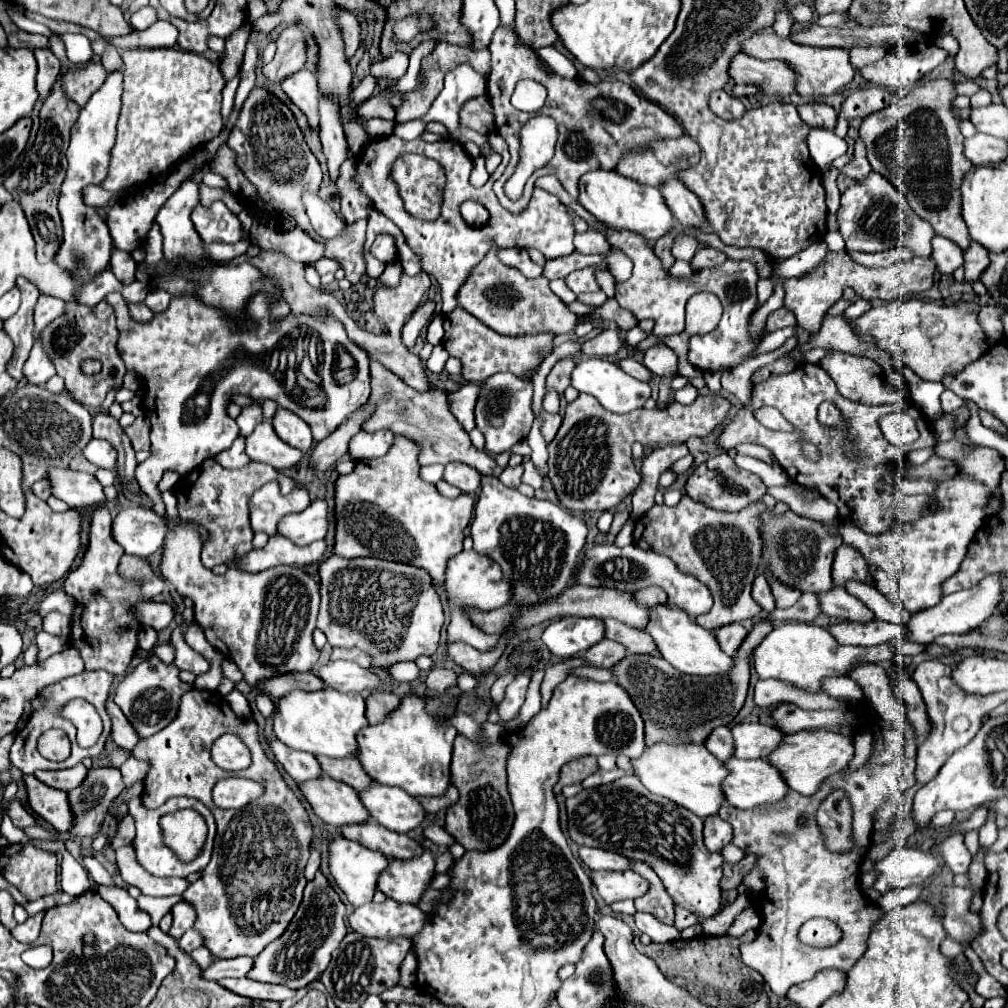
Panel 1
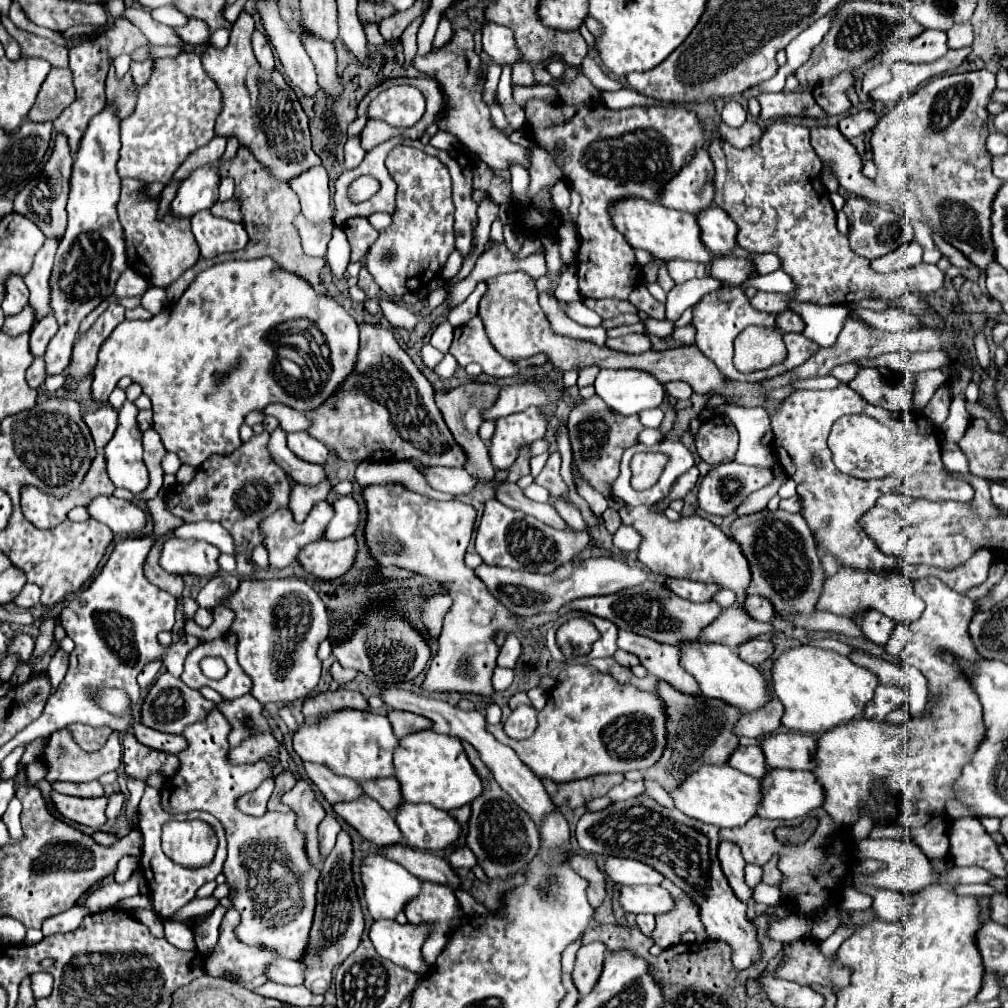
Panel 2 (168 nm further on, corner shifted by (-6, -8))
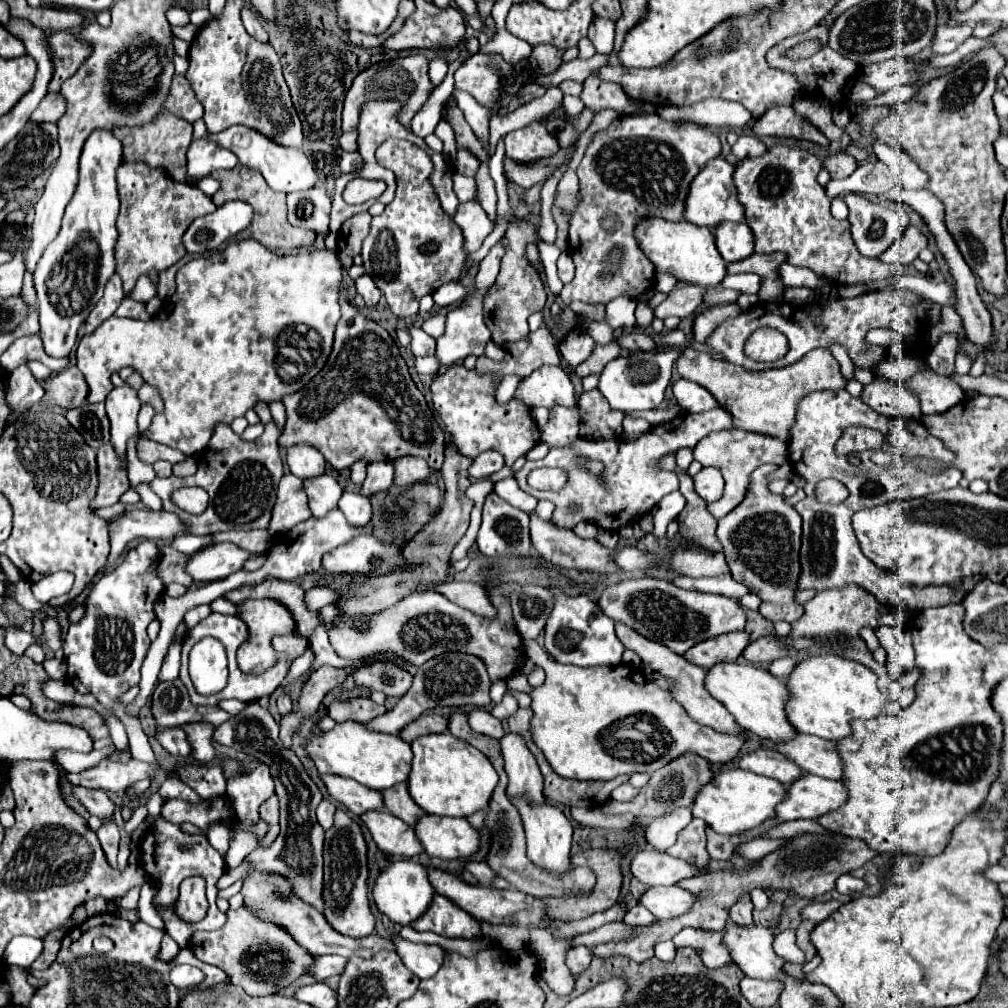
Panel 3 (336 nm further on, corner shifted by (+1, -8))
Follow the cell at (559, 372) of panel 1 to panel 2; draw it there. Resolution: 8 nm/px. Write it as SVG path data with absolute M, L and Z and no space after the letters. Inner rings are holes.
M589 367L589 369L583 369L583 371L579 373L579 379L577 379L577 387L581 389L581 387L587 387L587 385L593 385L593 381L595 381L597 373L599 373L599 369L597 369L597 367Z

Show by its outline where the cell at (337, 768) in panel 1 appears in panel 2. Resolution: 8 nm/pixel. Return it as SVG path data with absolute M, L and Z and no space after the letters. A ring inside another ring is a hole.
M395 777L359 781L359 785L369 797L373 797L389 813L395 813L397 805L401 803L401 791L399 791L399 785L397 785Z

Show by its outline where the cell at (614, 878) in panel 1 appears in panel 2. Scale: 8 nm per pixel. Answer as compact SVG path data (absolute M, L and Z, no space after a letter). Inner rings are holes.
M623 885L619 891L619 903L627 913L665 913L673 907L669 891L659 885Z

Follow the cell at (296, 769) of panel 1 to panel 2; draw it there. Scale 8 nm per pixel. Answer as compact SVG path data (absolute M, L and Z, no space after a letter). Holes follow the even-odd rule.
M303 763L303 769L307 773L307 777L317 785L317 789L325 795L325 799L329 803L339 803L339 801L351 801L353 797L359 797L363 791L357 785L357 781L349 779L349 777L341 777L335 775L331 769L327 769L325 765L317 765L317 763Z

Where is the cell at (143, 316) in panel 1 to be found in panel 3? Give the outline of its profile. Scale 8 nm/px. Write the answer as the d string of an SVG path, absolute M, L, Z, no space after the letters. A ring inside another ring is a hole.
M126 297L120 303L120 307L116 309L114 315L118 315L118 317L130 317L130 319L140 319L140 321L148 321L150 319L150 315L146 311L146 305L140 303L140 301L132 301L130 297Z

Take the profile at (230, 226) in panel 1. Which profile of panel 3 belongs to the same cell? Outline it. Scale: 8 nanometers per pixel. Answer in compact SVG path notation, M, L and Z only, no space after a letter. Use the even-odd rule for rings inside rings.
M226 201L214 213L198 217L184 233L184 247L192 255L202 255L220 247L238 231L250 225L252 209L244 201Z

